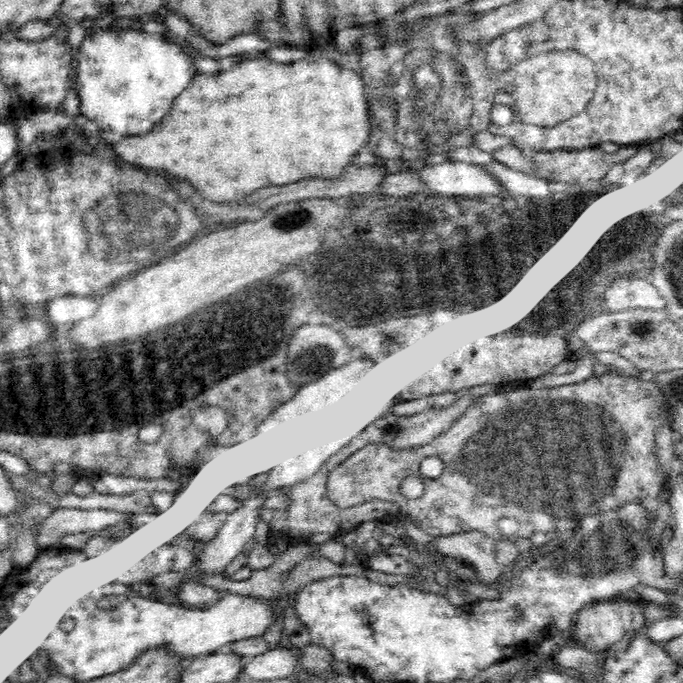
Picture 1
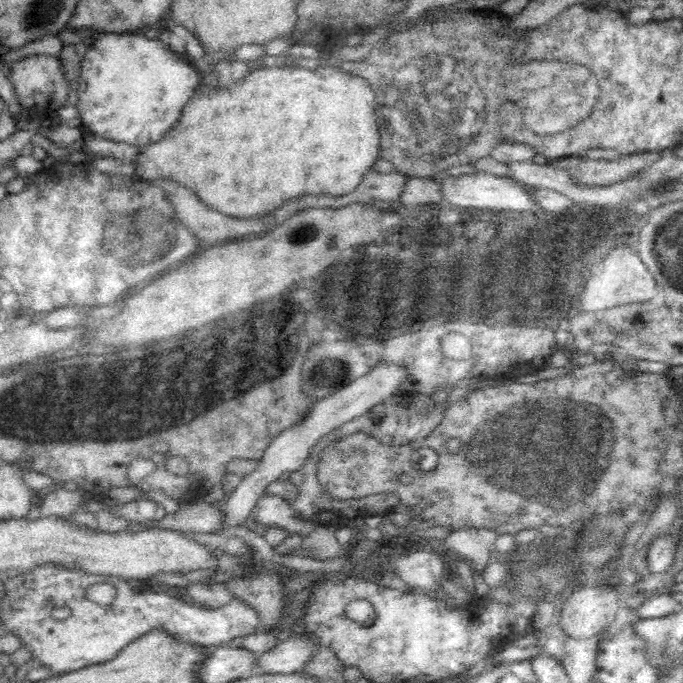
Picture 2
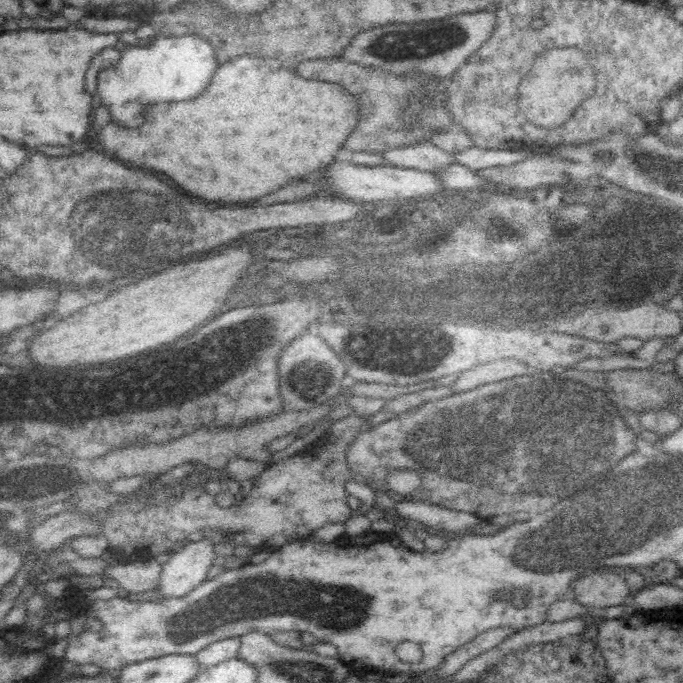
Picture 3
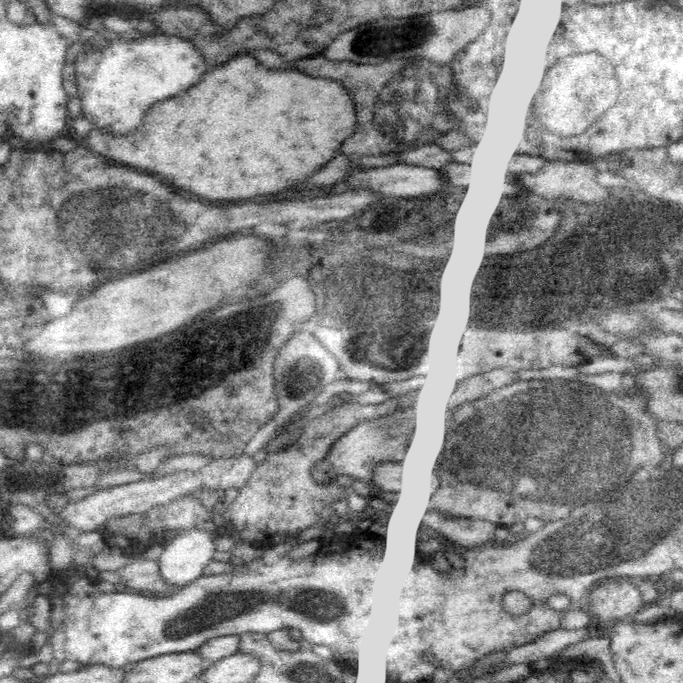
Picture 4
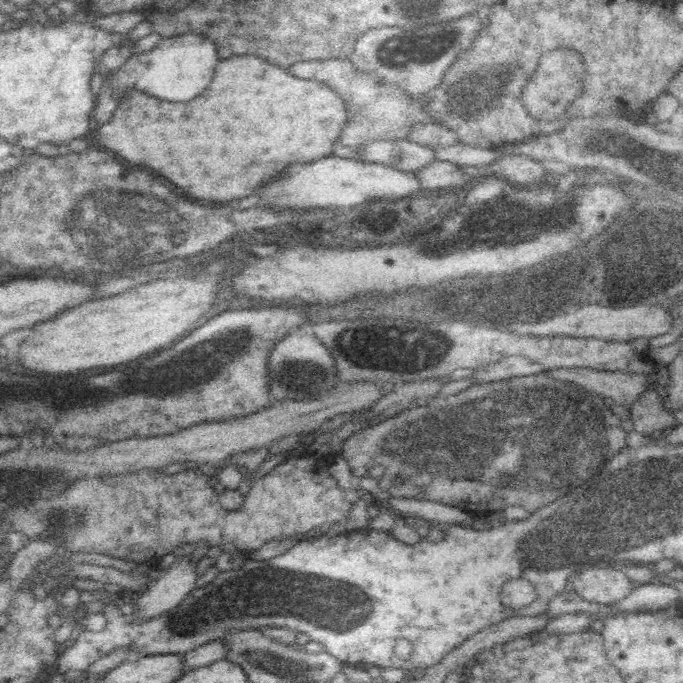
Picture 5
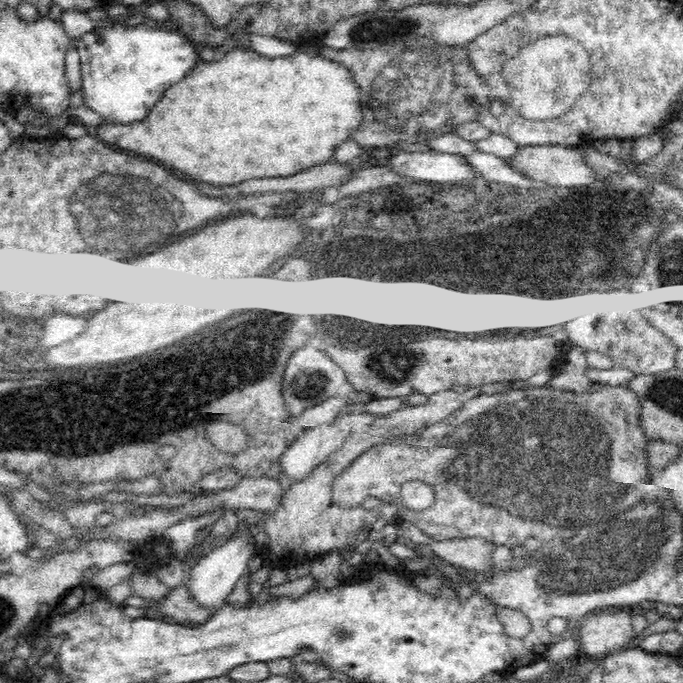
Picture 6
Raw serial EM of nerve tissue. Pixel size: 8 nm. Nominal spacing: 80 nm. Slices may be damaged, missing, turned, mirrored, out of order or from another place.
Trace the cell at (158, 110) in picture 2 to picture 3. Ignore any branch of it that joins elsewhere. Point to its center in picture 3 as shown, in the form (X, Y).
(173, 69)

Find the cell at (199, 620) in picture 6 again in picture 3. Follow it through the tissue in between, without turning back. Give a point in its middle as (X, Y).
(141, 577)

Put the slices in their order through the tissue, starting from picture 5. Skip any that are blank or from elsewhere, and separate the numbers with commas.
5, 3, 4, 6, 1, 2

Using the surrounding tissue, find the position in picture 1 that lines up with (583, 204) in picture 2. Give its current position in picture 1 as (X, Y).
(576, 194)

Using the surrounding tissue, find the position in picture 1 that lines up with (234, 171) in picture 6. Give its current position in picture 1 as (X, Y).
(237, 178)

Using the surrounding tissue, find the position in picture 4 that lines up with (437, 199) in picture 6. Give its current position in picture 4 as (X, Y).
(433, 216)

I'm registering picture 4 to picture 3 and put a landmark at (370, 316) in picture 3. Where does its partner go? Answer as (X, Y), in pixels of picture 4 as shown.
(357, 313)

